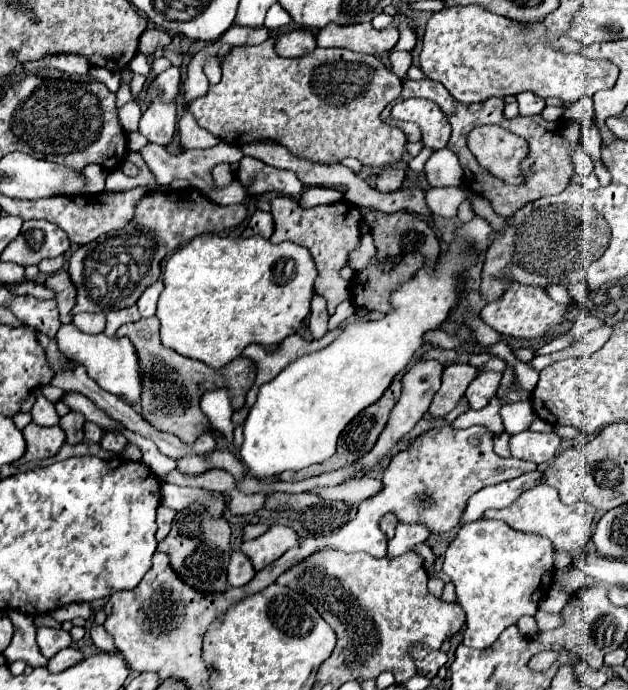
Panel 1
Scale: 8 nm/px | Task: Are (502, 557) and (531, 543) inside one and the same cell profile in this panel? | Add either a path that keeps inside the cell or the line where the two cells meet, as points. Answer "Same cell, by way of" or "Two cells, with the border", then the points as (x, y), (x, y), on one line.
Same cell, by way of (513, 556)

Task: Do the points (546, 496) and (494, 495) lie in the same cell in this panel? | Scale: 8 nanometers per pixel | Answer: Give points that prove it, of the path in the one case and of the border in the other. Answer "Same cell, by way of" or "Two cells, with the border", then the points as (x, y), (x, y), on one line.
Two cells, with the border (484, 517), (485, 510), (500, 507), (506, 508), (514, 502), (514, 499), (520, 493), (525, 492), (528, 488), (532, 488), (534, 483), (543, 478)

